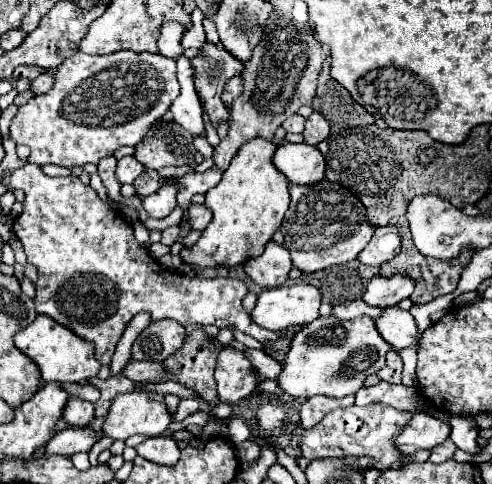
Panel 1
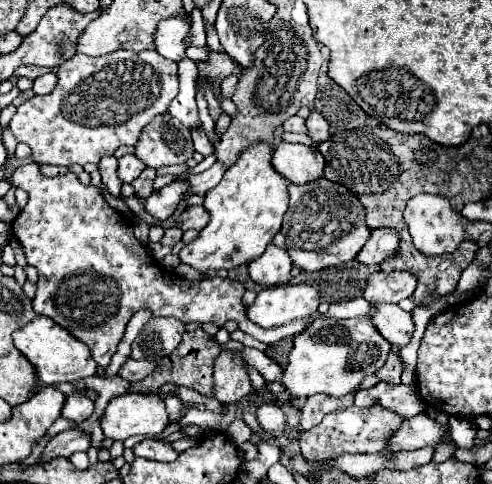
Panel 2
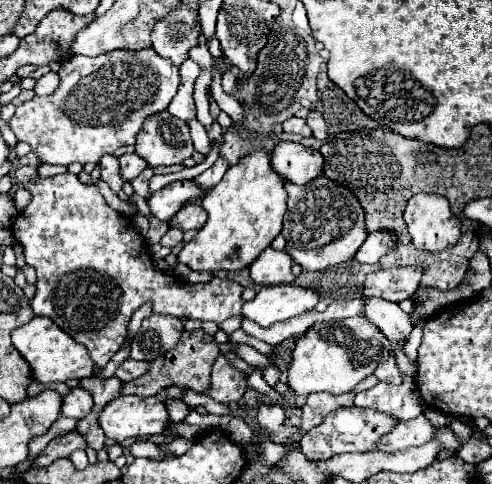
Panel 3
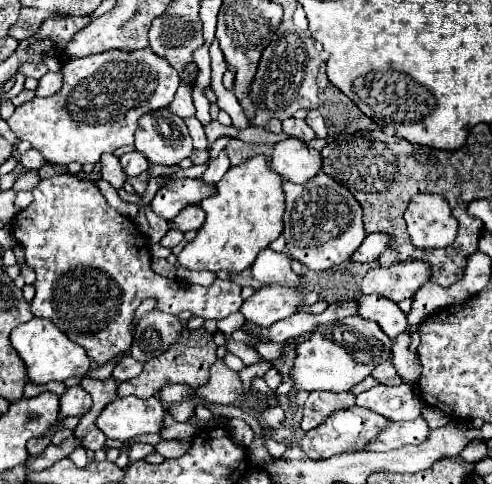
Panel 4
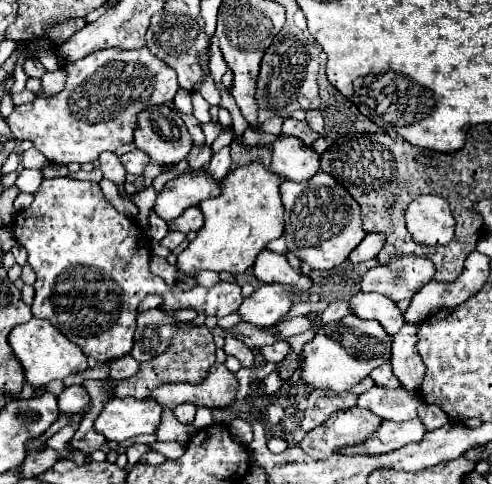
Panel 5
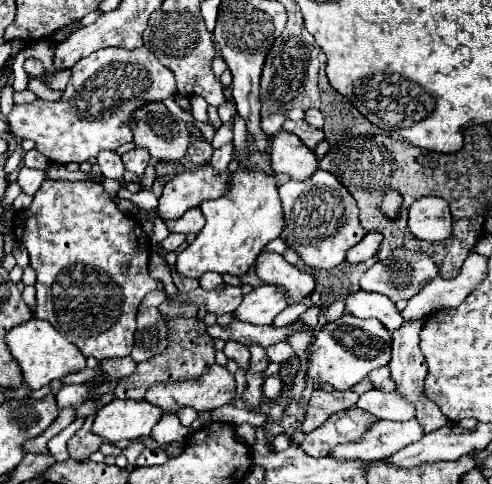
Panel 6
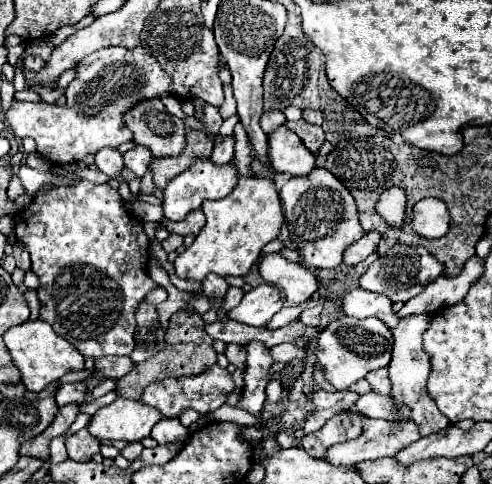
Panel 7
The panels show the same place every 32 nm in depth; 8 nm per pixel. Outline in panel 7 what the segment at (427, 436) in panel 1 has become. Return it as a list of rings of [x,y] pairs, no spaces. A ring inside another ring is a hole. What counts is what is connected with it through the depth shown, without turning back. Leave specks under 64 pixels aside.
[[[364,420],[364,432],[360,438],[344,444],[332,446],[324,458],[332,464],[358,464],[364,460],[378,460],[394,456],[400,448],[420,440],[418,426],[410,422],[390,422],[390,420]]]

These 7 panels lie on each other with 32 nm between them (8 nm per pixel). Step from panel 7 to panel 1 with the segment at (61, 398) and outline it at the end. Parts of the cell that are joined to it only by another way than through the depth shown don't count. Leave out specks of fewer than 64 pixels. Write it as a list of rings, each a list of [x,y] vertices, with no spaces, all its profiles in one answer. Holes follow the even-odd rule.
[[[72,396],[72,400],[68,400],[68,408],[64,408],[62,418],[70,428],[86,428],[94,418],[94,404]]]

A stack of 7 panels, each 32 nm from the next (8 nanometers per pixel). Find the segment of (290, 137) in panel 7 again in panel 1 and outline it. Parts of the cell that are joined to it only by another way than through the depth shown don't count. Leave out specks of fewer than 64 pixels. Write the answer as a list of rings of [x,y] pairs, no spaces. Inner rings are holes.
[[[284,142],[278,146],[272,162],[290,180],[290,184],[308,186],[324,180],[326,162],[316,146]]]

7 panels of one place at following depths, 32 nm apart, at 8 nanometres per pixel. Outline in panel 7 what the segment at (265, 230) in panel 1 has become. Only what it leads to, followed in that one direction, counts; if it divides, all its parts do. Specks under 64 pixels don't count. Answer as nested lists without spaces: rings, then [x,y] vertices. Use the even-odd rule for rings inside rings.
[[[240,176],[236,180],[234,190],[220,200],[206,200],[202,204],[202,212],[206,216],[206,226],[196,236],[194,244],[178,254],[174,268],[176,276],[192,278],[202,282],[208,272],[218,276],[244,276],[258,260],[262,248],[278,238],[280,228],[284,224],[282,204],[278,198],[278,190],[272,178],[262,176]]]

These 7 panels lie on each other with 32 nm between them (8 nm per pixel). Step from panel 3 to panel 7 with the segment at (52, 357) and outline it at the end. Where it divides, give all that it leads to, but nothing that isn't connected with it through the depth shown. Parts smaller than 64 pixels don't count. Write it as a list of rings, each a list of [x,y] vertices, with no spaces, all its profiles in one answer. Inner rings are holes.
[[[28,320],[24,324],[12,326],[4,334],[4,342],[22,374],[22,384],[26,384],[26,388],[32,392],[40,392],[44,386],[62,378],[64,374],[84,368],[84,356],[68,340],[58,336],[54,328],[44,320]]]

